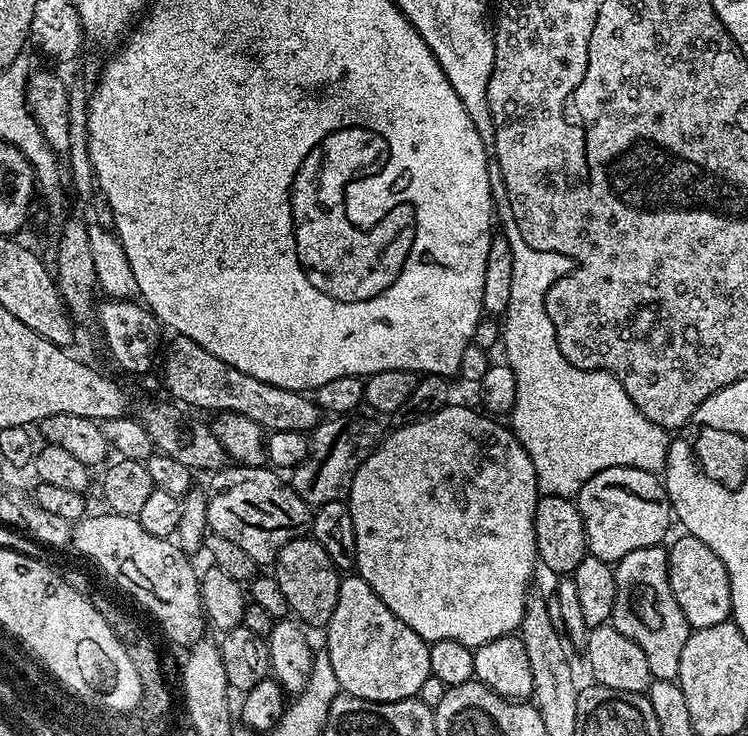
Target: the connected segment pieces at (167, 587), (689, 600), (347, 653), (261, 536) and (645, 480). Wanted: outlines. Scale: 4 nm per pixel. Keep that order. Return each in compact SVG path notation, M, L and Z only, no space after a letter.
M107 510L101 512L101 516L89 514L75 521L70 544L79 544L84 552L91 553L104 564L108 572L124 584L125 593L154 619L160 620L161 630L174 643L196 644L204 607L200 601L198 568L191 564L193 561L171 539L146 534L137 517L119 516Z
M680 534L668 548L668 581L674 590L674 598L678 606L682 606L682 614L693 629L706 626L718 626L732 615L732 599L730 598L730 578L726 574L726 566L722 566L722 558L706 546L706 542L698 542L698 538Z
M348 574L341 579L338 606L334 606L334 614L326 625L327 632L326 655L334 666L341 693L363 700L373 700L379 704L391 700L410 700L422 690L426 678L432 675L428 653L429 641L421 638L414 629L406 626L406 622L402 622L402 618L393 614L390 606L386 606L386 602L382 602L382 598L374 594L372 587L359 574Z
M225 466L211 473L209 484L206 484L208 498L207 527L222 538L236 542L242 546L250 557L260 566L271 565L275 561L276 553L282 546L292 540L299 540L309 535L312 527L313 509L306 503L287 479L284 480L279 471L268 466L246 468L243 466Z
M614 466L594 474L594 478L582 486L578 503L589 553L610 565L626 558L626 554L634 554L634 550L663 545L668 527L674 524L672 503L664 489L663 479L655 472L637 468Z

